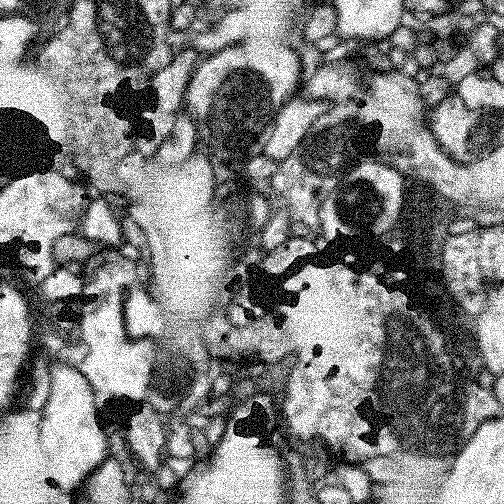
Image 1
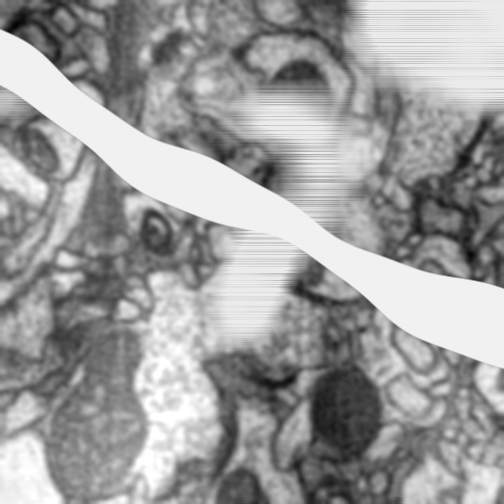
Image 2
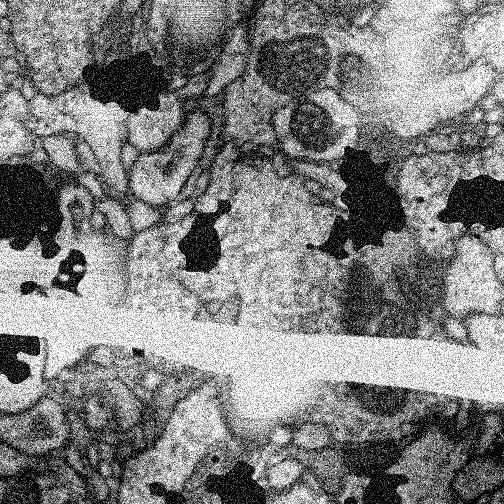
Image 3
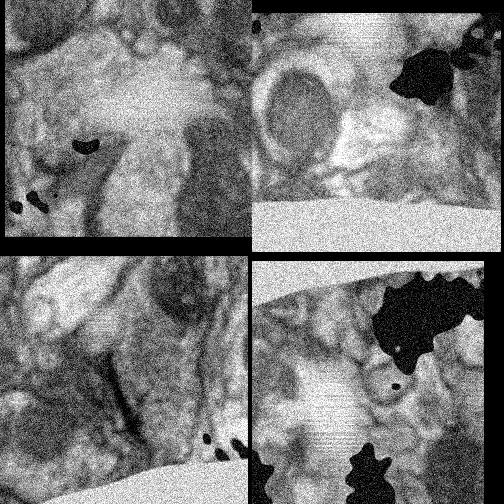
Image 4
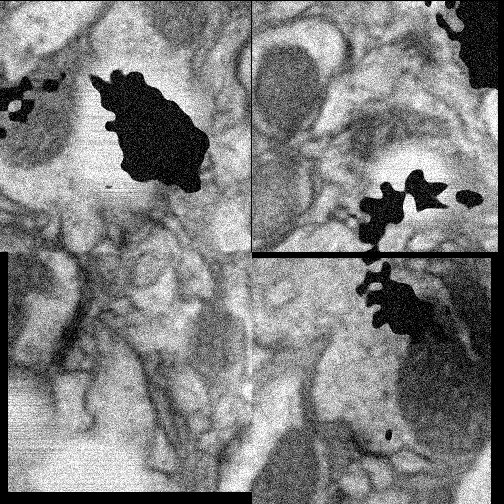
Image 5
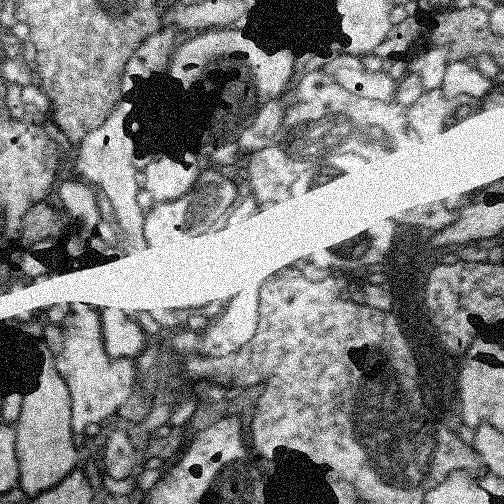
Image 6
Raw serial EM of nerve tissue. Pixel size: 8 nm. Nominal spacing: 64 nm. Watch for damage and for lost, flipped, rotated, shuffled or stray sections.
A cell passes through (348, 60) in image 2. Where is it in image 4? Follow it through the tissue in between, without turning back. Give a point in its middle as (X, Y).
(238, 378)

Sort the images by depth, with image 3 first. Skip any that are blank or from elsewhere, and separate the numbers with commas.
3, 6, 1, 5, 4, 2

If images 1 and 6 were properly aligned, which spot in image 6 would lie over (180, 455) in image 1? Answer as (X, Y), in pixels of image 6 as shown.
(147, 466)

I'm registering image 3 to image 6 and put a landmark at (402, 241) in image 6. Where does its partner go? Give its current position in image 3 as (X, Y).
(369, 126)

